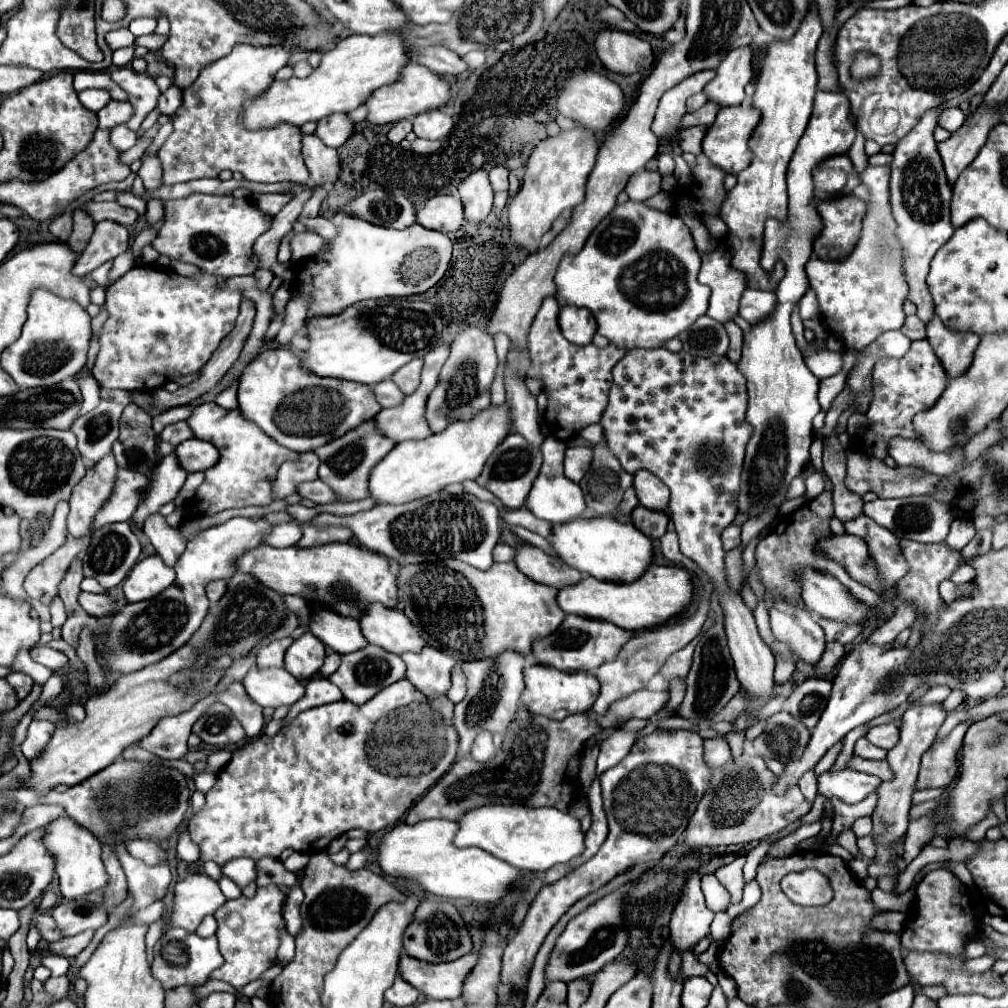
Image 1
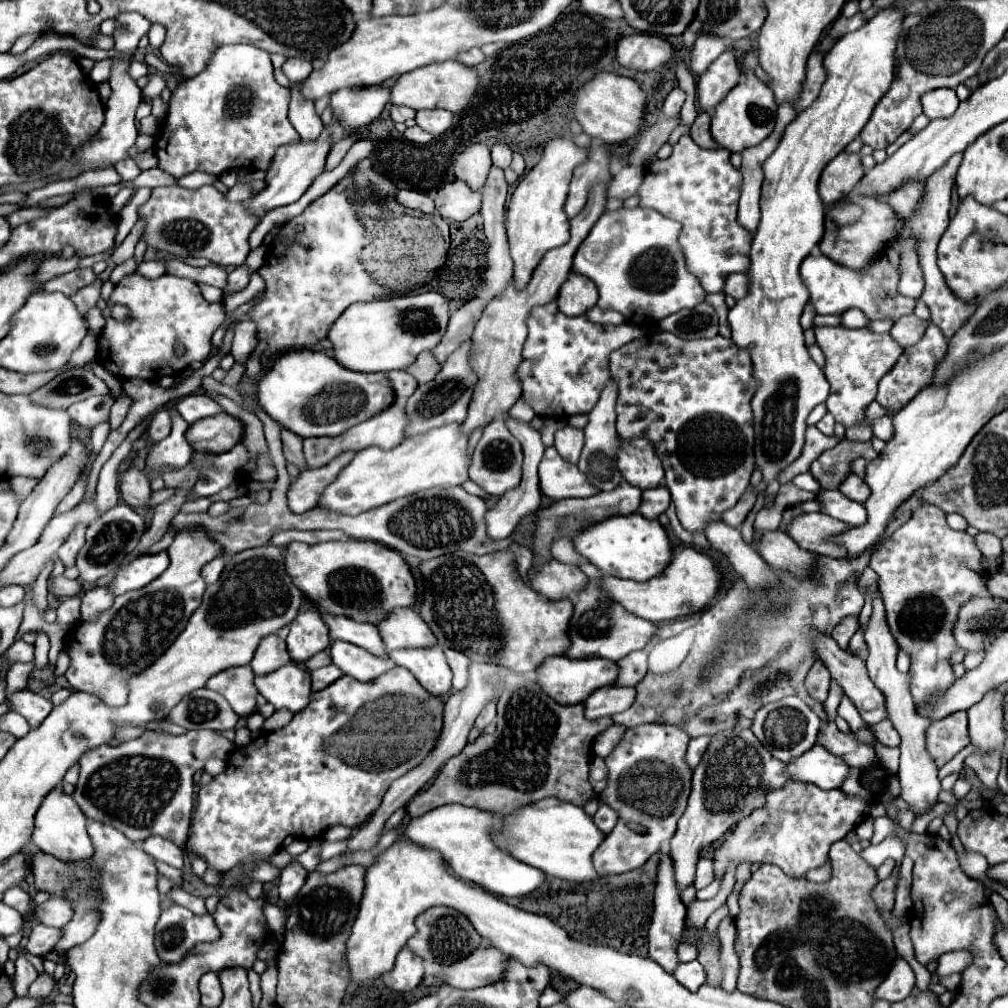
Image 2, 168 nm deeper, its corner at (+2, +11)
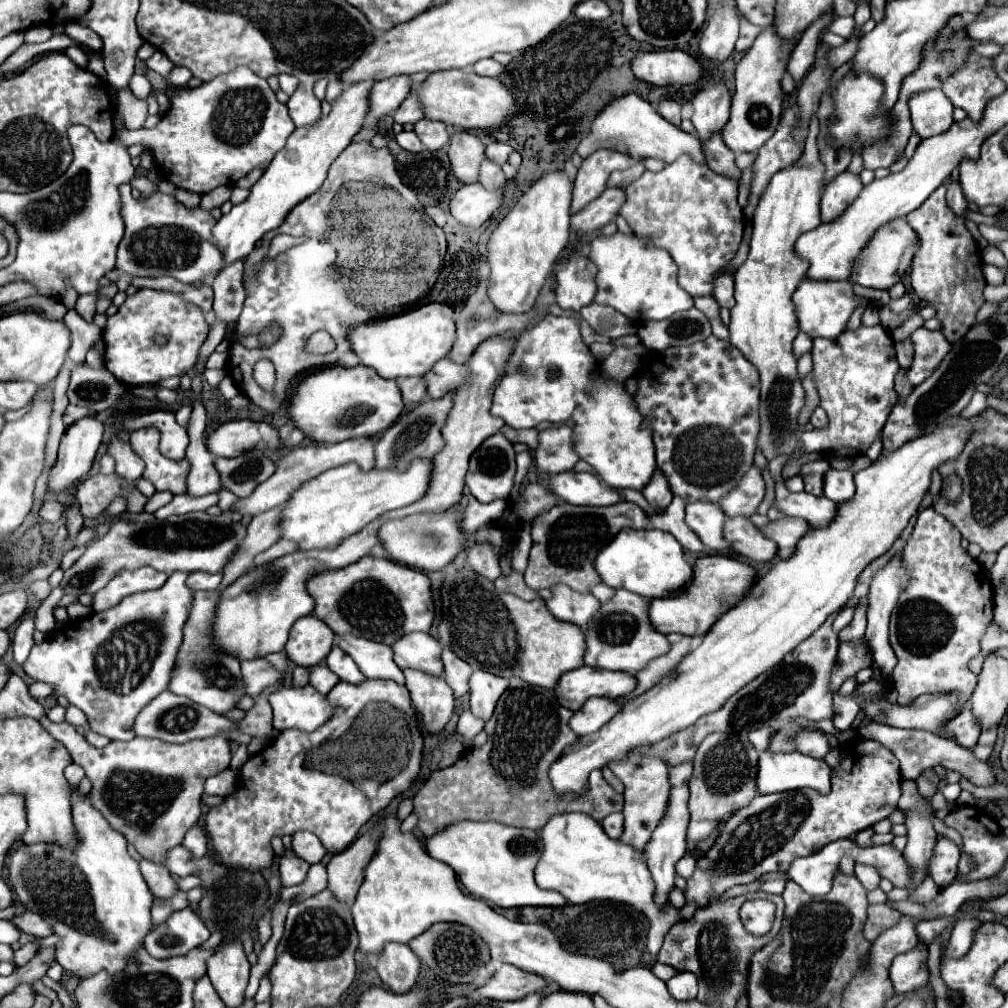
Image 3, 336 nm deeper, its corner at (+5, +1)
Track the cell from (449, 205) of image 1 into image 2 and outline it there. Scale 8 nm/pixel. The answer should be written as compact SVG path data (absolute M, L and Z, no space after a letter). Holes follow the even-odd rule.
M455 180L451 184L445 184L439 190L435 204L437 204L437 212L445 220L461 222L461 220L467 220L467 218L471 218L473 214L479 212L481 192L475 192L465 182Z

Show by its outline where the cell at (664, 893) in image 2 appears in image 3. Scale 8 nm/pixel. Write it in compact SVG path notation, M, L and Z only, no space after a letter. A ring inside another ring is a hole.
M682 762L682 764L670 768L672 790L670 790L668 812L662 818L660 826L654 830L652 840L646 846L646 864L648 864L648 870L652 872L652 878L654 878L654 884L656 884L654 904L660 906L660 908L670 906L670 892L674 888L674 878L676 878L676 868L674 866L686 854L684 852L684 836L686 836L686 826L688 826L688 808L686 808L686 802L688 802L688 780L692 778L692 770L694 770L692 762Z

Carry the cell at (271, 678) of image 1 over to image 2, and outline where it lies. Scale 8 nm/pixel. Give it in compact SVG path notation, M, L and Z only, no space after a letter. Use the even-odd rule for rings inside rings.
M293 662L281 666L279 670L267 674L267 676L257 676L255 686L257 686L259 694L263 694L265 700L275 706L275 710L285 708L289 712L299 712L307 706L307 702L311 698L311 674Z

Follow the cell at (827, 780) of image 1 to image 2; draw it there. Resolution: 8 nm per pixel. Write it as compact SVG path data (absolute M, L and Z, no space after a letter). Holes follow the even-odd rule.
M819 744L807 750L807 754L791 758L791 762L787 762L785 766L793 780L815 784L821 790L841 788L843 778L849 774L849 766L843 762L843 758L829 754Z

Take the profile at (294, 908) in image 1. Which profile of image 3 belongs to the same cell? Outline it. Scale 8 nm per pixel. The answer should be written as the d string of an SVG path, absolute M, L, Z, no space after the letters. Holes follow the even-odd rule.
M286 850L286 854L280 858L280 880L282 880L282 888L288 886L298 886L306 874L308 874L310 864L296 858L296 854L292 850Z

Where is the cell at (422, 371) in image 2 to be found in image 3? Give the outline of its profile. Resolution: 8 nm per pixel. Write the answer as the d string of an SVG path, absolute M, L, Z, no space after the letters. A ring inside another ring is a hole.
M442 358L434 364L432 370L424 374L428 396L440 398L450 390L456 390L460 386L460 380L464 380L464 366L450 362L448 358Z

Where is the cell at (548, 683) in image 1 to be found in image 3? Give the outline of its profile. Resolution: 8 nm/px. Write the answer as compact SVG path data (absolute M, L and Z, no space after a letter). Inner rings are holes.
M576 668L570 672L564 672L560 676L554 692L558 702L568 710L578 710L582 704L592 696L602 698L622 698L624 694L632 692L636 686L634 678L626 672L612 672L612 670L600 670L600 668Z

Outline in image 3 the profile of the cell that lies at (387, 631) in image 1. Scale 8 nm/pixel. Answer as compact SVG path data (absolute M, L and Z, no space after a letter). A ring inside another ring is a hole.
M412 632L392 644L394 662L404 668L416 668L428 674L442 674L442 646L426 632Z

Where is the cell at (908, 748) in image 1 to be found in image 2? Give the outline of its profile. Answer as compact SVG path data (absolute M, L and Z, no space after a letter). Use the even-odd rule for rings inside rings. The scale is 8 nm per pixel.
M925 502L905 526L877 546L871 568L879 574L879 592L885 602L889 628L899 648L911 656L909 690L915 704L923 704L929 694L955 682L949 658L959 648L953 636L959 608L975 596L991 596L985 568L981 566L981 552L973 536L951 530L945 522L945 512Z

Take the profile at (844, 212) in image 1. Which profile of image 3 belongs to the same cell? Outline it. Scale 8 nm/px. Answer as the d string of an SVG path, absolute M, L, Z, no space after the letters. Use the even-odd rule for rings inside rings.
M896 218L890 224L882 224L876 232L876 236L872 236L868 240L868 244L862 248L862 252L858 254L858 258L852 264L852 272L850 272L850 282L866 286L866 288L880 288L880 290L888 290L890 286L894 286L904 270L910 266L912 256L916 252L916 232L906 224L904 218Z

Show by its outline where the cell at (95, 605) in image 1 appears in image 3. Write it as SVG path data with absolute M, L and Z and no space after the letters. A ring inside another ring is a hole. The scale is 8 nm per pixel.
M36 580L36 582L32 582L32 586L30 586L30 590L32 590L32 594L38 598L38 600L46 600L48 596L50 596L50 582L48 580Z

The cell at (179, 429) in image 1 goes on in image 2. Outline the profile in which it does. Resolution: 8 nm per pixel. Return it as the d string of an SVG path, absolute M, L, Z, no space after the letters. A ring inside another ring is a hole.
M163 408L163 410L157 410L151 414L151 422L149 422L149 428L147 428L147 436L151 438L151 444L159 444L167 434L169 434L169 412Z

